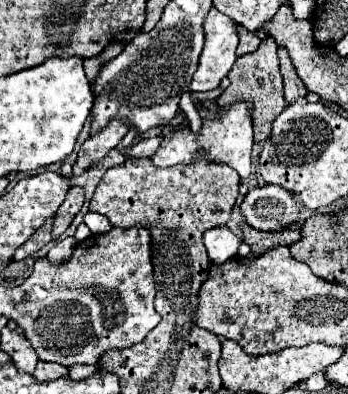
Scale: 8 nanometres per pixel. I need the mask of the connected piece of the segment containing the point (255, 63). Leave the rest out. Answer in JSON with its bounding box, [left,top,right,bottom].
[217,36,287,142]

